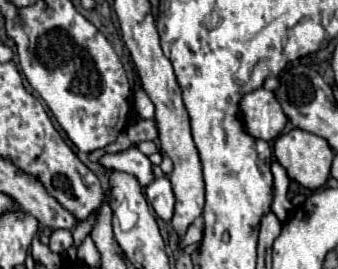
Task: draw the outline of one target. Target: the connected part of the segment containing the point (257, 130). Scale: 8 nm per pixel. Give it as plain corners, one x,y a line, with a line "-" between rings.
266,89
246,93
238,103
238,117
240,121
244,119
244,127
252,137
264,141
276,139
288,121
274,93

